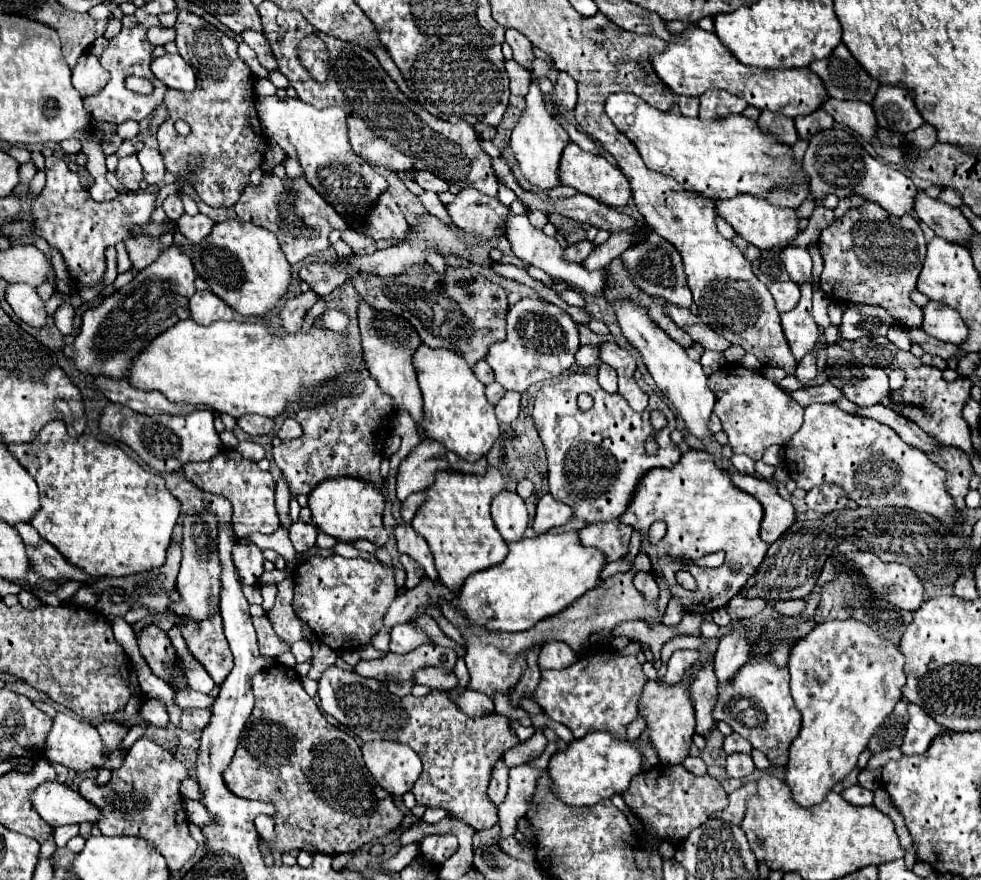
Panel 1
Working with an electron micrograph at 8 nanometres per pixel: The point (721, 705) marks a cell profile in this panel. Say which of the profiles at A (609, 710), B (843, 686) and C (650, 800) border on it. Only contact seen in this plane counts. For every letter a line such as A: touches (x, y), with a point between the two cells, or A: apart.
A: apart
B: touches (798, 711)
C: apart

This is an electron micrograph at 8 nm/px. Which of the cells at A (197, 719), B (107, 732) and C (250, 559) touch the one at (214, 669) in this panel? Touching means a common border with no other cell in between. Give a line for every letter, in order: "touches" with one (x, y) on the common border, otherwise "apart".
A: apart
B: apart
C: apart

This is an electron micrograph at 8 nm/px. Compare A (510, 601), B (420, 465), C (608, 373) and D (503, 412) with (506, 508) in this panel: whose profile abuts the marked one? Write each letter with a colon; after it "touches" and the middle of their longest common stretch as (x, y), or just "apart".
A: touches (515, 541)
B: apart
C: apart
D: apart

